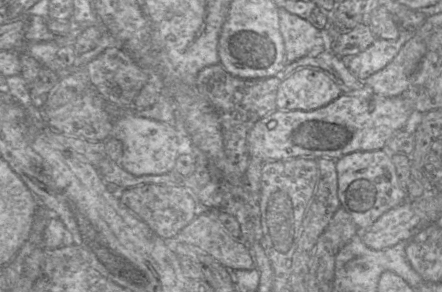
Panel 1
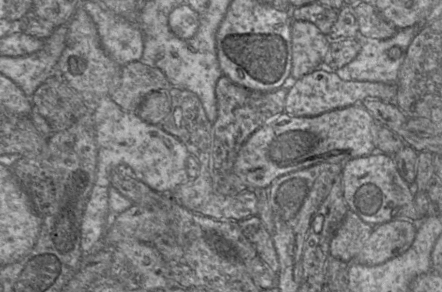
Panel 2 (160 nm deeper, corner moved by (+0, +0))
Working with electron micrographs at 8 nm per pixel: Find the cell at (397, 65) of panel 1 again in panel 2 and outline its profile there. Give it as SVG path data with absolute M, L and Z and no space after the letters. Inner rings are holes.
M321 65L310 73L297 79L288 89L284 111L292 116L313 117L331 110L362 103L365 99L370 98L385 102L394 102L396 94L396 84L343 80L334 70L330 70L324 65Z

